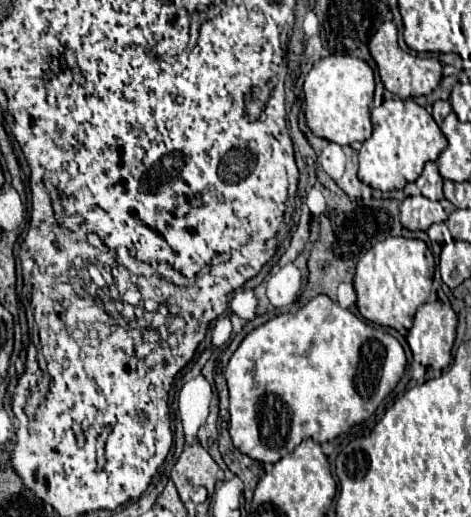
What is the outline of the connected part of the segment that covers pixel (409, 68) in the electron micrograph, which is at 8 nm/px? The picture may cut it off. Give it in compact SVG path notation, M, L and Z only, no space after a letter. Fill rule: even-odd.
M385 21L382 26L378 28L378 32L372 36L370 44L370 54L378 66L380 78L386 86L386 90L390 90L392 94L400 96L400 98L414 98L414 96L424 96L430 94L442 78L442 64L433 57L421 58L419 56L412 56L408 52L404 52L398 46L398 38L396 38L396 24L392 21Z

